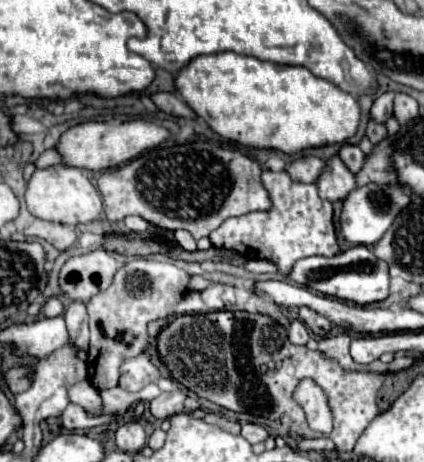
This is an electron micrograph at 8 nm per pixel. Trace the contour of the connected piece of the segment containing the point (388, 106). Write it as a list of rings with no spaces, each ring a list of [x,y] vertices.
[[[392,90],[374,98],[370,114],[372,114],[372,118],[376,122],[386,122],[386,118],[392,114],[392,100],[394,100],[394,92]]]

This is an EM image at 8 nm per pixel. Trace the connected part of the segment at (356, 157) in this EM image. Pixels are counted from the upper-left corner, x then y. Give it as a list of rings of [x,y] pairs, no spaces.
[[[342,144],[342,148],[340,148],[340,158],[342,158],[342,162],[348,166],[348,170],[352,172],[352,174],[356,174],[358,170],[360,170],[360,166],[362,166],[362,160],[364,160],[364,152],[356,146],[356,144]]]

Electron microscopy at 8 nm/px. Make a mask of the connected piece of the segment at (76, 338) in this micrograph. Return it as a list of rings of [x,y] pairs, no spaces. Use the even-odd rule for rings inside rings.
[[[70,302],[70,306],[64,312],[66,326],[70,340],[80,346],[88,348],[88,314],[86,314],[86,304],[84,302]]]

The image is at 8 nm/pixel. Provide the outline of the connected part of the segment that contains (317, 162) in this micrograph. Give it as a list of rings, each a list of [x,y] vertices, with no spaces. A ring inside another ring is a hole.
[[[300,156],[298,160],[286,164],[286,172],[294,182],[316,182],[322,168],[324,168],[324,160],[316,156]]]

